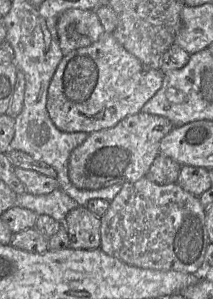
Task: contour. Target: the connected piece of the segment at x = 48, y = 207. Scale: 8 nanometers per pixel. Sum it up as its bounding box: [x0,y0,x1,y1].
[16,188,79,224]

